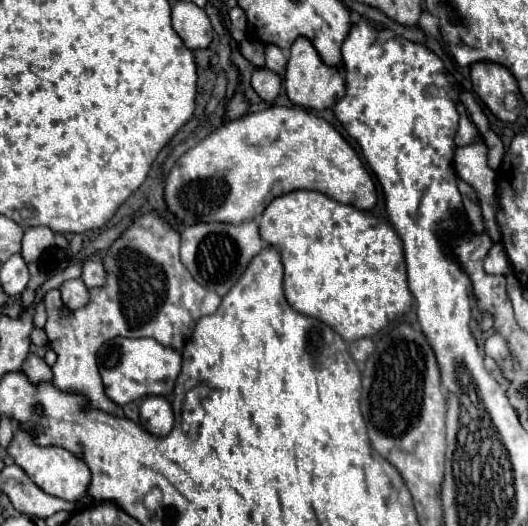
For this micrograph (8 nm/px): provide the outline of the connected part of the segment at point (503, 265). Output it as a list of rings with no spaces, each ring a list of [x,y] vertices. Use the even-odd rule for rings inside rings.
[[[493,244],[487,258],[485,258],[485,272],[487,274],[509,274],[511,266],[507,260],[507,254],[501,244]]]

